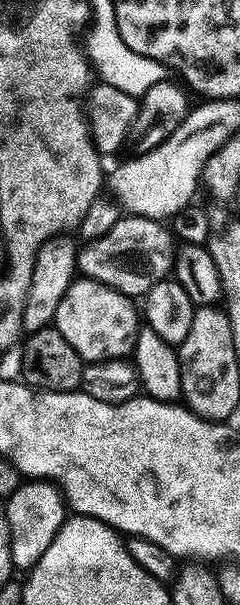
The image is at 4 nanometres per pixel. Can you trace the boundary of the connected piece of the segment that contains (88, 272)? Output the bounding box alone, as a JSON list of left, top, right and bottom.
[78,215,175,299]

